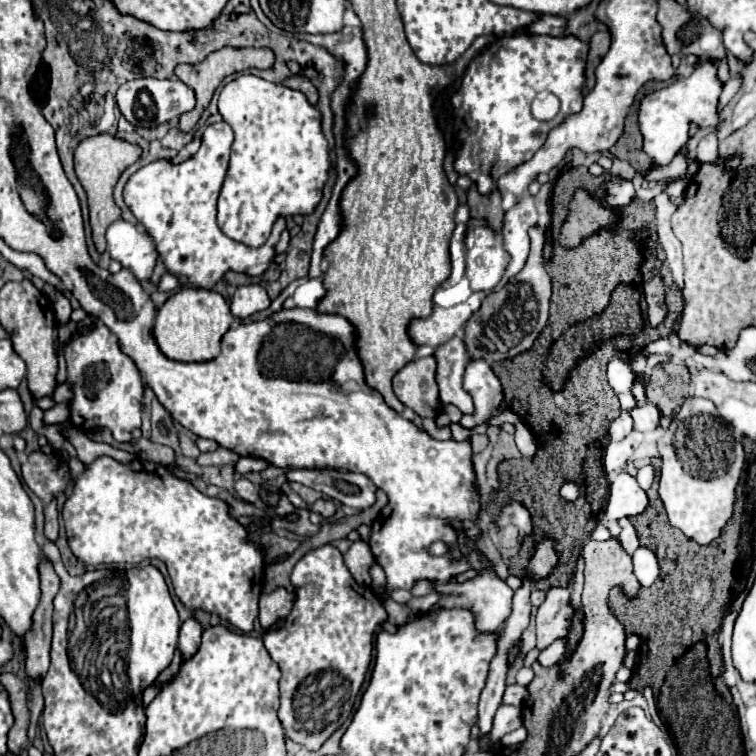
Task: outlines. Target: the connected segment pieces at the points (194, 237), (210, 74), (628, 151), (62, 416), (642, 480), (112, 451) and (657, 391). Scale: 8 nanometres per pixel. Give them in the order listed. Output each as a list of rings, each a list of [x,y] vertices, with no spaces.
[[[224,121],[212,123],[202,135],[202,145],[196,155],[182,163],[172,163],[170,159],[152,161],[138,169],[124,187],[126,205],[154,239],[158,257],[162,259],[166,271],[174,275],[182,287],[188,285],[198,289],[214,289],[226,271],[240,271],[250,277],[262,275],[270,267],[280,233],[286,229],[284,217],[278,217],[268,241],[258,249],[230,241],[218,229],[216,199],[226,179],[232,141],[234,131],[230,125]]]
[[[220,49],[220,51],[214,51],[210,53],[210,57],[206,57],[206,61],[198,63],[198,65],[178,65],[176,67],[176,77],[186,83],[190,89],[194,89],[196,93],[196,107],[190,111],[190,113],[184,113],[180,117],[180,131],[182,133],[190,133],[194,129],[194,125],[198,123],[200,115],[204,113],[204,109],[208,107],[216,87],[222,83],[224,77],[232,75],[232,73],[238,73],[238,71],[246,71],[246,69],[270,69],[274,65],[274,53],[270,53],[270,49]]]
[[[636,99],[636,103],[632,105],[632,109],[626,117],[624,135],[616,141],[614,149],[610,149],[610,153],[616,159],[628,161],[634,169],[638,169],[638,173],[646,175],[654,167],[654,159],[642,151],[642,135],[640,135],[640,127],[638,127],[638,107],[640,107],[640,101]]]
[[[58,403],[52,409],[44,411],[44,422],[48,425],[64,423],[70,417],[70,409],[67,404]]]
[[[644,465],[638,473],[636,473],[636,479],[638,479],[638,485],[642,485],[642,489],[650,489],[650,485],[654,483],[654,473],[656,469],[652,465]]]
[[[68,429],[66,431],[66,437],[70,439],[70,443],[76,447],[76,453],[78,453],[78,459],[88,467],[94,459],[102,457],[102,455],[108,455],[112,459],[116,459],[118,463],[130,463],[132,459],[136,459],[138,455],[132,455],[128,451],[120,451],[108,443],[96,443],[96,441],[90,441],[80,429]]]
[[[666,361],[654,367],[646,397],[650,403],[656,403],[662,417],[672,417],[682,407],[686,395],[690,395],[690,373],[684,365]]]

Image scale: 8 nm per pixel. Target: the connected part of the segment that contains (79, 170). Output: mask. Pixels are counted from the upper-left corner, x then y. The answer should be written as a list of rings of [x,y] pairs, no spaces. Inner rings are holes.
[[[108,133],[82,139],[80,145],[74,151],[74,169],[76,169],[76,175],[78,175],[82,187],[84,187],[86,195],[88,195],[92,239],[94,239],[94,245],[96,245],[98,253],[104,253],[104,249],[106,249],[104,233],[106,233],[108,225],[114,223],[116,219],[120,219],[120,209],[112,199],[114,185],[116,185],[118,177],[122,175],[122,171],[140,159],[140,153],[142,153],[142,149],[138,145],[132,145],[132,143],[124,141],[124,139],[108,135]]]

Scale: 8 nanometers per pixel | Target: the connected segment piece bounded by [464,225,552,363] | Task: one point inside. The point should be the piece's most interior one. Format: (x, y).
(509, 322)

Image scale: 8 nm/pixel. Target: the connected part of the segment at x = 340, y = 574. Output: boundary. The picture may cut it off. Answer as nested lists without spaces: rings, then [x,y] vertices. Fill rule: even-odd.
[[[322,545],[310,551],[308,555],[304,555],[292,571],[292,583],[296,587],[294,609],[286,617],[280,629],[272,629],[264,635],[264,647],[268,649],[270,657],[280,665],[280,671],[282,671],[278,717],[282,721],[286,737],[290,737],[294,743],[304,745],[310,751],[316,751],[350,717],[352,705],[356,701],[360,685],[364,683],[364,677],[372,659],[372,637],[380,627],[380,623],[386,619],[386,611],[382,607],[382,601],[374,595],[370,587],[358,585],[352,579],[350,571],[342,561],[342,553],[334,545]],[[328,671],[332,673],[332,685],[328,691],[320,691],[322,687],[318,685],[312,685],[310,689],[306,689],[308,683],[304,681],[310,675],[318,679],[318,675]]]

